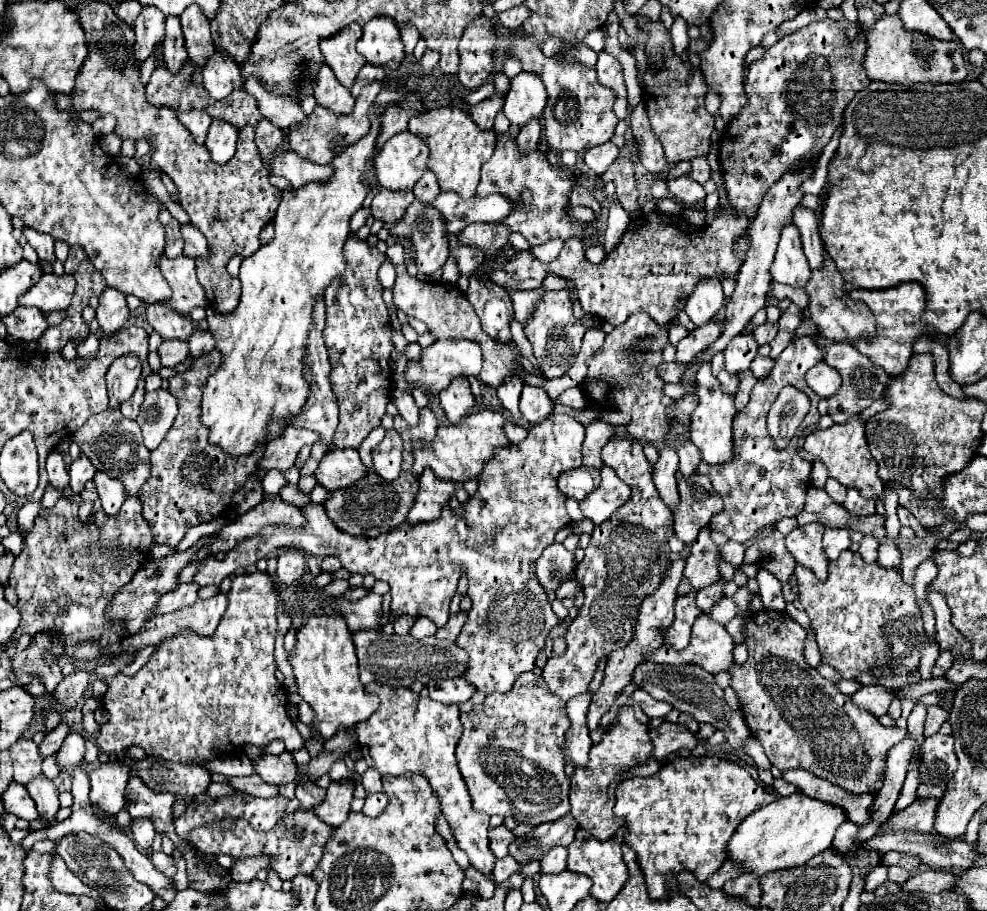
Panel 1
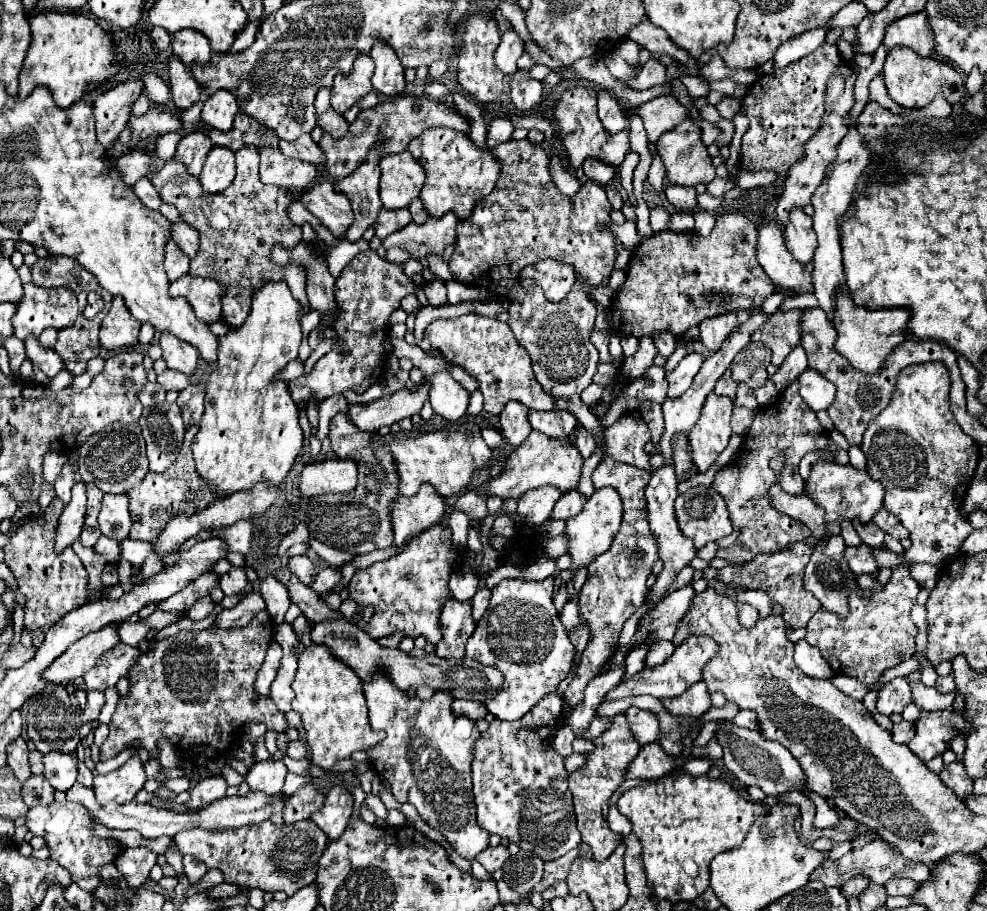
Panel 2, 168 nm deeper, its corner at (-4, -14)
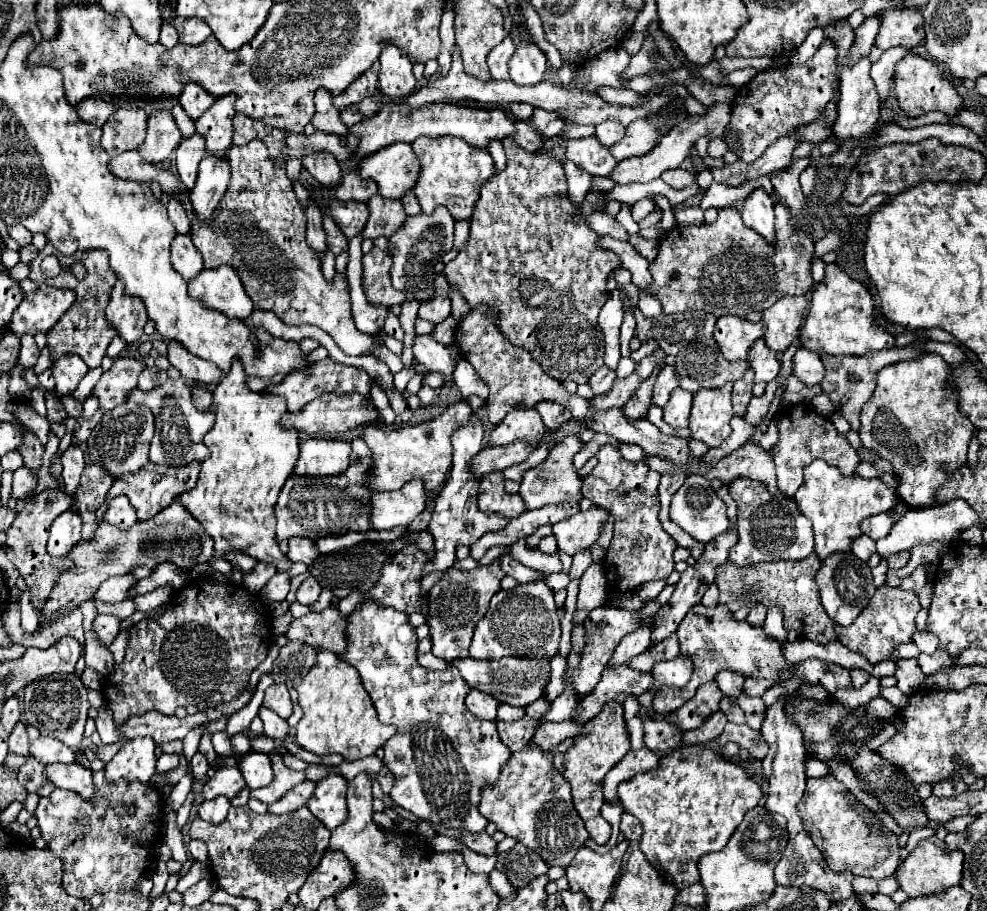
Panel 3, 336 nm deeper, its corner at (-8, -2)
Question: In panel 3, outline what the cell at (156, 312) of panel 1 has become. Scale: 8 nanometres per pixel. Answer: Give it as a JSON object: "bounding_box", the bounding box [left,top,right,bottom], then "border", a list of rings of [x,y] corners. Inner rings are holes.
{"bounding_box":[166,340,220,386],"border":[[[176,340],[168,342],[166,356],[172,362],[172,366],[176,366],[182,372],[182,376],[188,378],[190,382],[196,382],[202,386],[212,384],[212,382],[220,382],[220,368],[214,362],[208,362],[208,360],[194,356]]]}

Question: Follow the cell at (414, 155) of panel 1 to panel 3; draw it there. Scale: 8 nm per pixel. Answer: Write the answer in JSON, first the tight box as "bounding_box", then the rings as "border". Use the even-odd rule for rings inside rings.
{"bounding_box":[358,142,420,198],"border":[[[396,142],[372,158],[358,164],[362,178],[372,178],[378,184],[378,194],[384,198],[402,198],[416,186],[420,160],[408,142]]]}

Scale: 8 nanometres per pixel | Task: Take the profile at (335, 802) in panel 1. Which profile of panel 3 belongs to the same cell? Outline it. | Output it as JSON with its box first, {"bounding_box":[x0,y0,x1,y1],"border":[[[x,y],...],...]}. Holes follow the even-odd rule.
{"bounding_box":[306,774,348,830],"border":[[[330,774],[328,778],[318,782],[312,798],[306,804],[328,830],[334,830],[348,818],[346,790],[348,790],[346,778],[340,774]]]}

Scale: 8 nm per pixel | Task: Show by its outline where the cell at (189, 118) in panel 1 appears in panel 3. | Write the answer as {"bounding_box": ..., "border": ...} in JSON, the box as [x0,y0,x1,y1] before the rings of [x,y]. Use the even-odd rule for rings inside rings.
{"bounding_box":[176,132,206,190],"border":[[[194,132],[188,138],[182,138],[182,142],[176,148],[176,170],[180,180],[188,190],[192,190],[198,174],[198,164],[206,154],[206,142],[204,136]]]}

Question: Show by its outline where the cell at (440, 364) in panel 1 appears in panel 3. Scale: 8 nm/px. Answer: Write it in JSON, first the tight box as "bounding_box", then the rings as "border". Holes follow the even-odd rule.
{"bounding_box":[284,392,378,436],"border":[[[326,392],[320,398],[312,400],[308,406],[304,406],[304,410],[294,412],[284,416],[284,426],[292,426],[300,432],[310,432],[310,434],[322,434],[322,436],[334,436],[334,434],[342,434],[350,428],[362,426],[362,424],[376,424],[378,422],[378,410],[374,406],[374,402],[368,396],[356,394],[356,392],[346,392],[346,394],[338,394],[338,392]]]}

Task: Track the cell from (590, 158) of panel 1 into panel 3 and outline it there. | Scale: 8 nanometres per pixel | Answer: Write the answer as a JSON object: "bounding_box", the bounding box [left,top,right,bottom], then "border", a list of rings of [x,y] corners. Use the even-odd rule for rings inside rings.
{"bounding_box":[566,136,616,176],"border":[[[596,136],[568,140],[566,160],[572,160],[590,176],[608,176],[616,166],[616,160],[612,158],[612,154],[604,146],[600,146],[600,140]]]}

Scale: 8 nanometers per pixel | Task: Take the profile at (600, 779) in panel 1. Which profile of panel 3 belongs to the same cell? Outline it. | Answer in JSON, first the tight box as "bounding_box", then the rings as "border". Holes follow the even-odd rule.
{"bounding_box":[564,702,630,844],"border":[[[608,702],[598,716],[588,720],[584,724],[584,730],[580,736],[576,736],[574,746],[564,754],[564,778],[572,786],[572,798],[574,808],[578,810],[580,818],[586,824],[586,830],[590,832],[590,838],[596,844],[606,844],[612,834],[610,822],[606,822],[600,814],[600,808],[604,804],[602,794],[602,780],[608,774],[608,770],[622,760],[622,756],[630,750],[630,736],[628,726],[624,720],[624,710],[620,702]]]}

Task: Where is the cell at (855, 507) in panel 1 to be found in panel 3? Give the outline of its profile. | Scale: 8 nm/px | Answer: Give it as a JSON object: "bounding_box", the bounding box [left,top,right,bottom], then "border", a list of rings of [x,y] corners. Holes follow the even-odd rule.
{"bounding_box":[860,512,894,540],"border":[[[884,512],[884,514],[876,514],[876,516],[872,516],[872,518],[866,518],[866,520],[860,524],[860,528],[862,528],[862,532],[868,534],[872,540],[878,540],[878,538],[882,538],[882,536],[886,536],[886,534],[890,532],[892,524],[894,524],[894,522],[890,520],[888,512]]]}

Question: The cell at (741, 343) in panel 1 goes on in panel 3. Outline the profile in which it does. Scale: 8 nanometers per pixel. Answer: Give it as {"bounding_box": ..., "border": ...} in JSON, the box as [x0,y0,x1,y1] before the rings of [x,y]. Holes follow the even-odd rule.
{"bounding_box":[748,338,780,382],"border":[[[760,338],[752,344],[748,364],[756,374],[756,382],[770,382],[780,372],[780,364],[776,360],[776,354],[766,346],[766,342]]]}

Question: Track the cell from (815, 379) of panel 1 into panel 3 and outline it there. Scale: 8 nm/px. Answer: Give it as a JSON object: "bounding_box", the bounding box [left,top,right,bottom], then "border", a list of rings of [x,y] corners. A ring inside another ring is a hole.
{"bounding_box":[792,346,826,386],"border":[[[804,346],[798,348],[792,358],[792,374],[796,374],[798,380],[802,380],[806,386],[818,386],[824,380],[824,372],[826,370],[816,352],[806,350]]]}

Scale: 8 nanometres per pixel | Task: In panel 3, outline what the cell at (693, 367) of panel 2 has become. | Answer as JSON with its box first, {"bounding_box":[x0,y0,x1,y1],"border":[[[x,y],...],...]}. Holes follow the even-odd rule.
{"bounding_box":[652,366,680,406],"border":[[[662,366],[656,378],[656,386],[654,386],[654,396],[652,396],[652,404],[658,406],[666,406],[666,402],[670,400],[670,394],[680,386],[680,376],[676,372],[674,366]]]}

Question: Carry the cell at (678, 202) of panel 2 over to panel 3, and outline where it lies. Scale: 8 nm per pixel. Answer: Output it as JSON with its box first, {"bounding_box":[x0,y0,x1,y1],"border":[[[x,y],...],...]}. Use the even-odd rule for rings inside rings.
{"bounding_box":[660,168,696,188],"border":[[[676,168],[676,170],[666,170],[662,176],[660,176],[666,184],[670,184],[672,188],[686,188],[690,184],[696,182],[694,174],[684,170],[684,168]]]}

